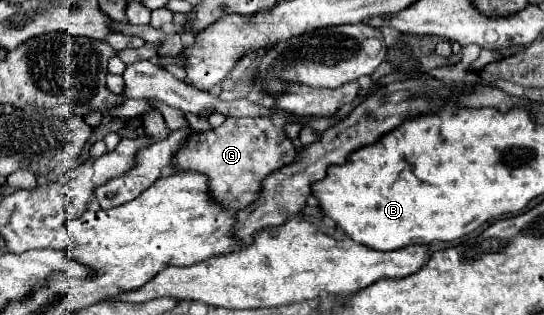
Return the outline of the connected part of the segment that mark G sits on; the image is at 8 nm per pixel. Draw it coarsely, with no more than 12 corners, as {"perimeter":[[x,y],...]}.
{"perimeter":[[227,117],[171,163],[239,211],[297,149],[271,119]]}

